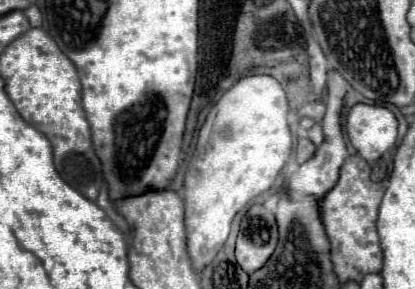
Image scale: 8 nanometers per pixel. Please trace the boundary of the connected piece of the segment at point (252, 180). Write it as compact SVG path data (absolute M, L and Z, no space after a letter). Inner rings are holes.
M255 74L255 76L245 76L237 84L233 84L221 100L211 108L205 124L199 130L197 146L193 152L193 158L187 166L185 172L185 230L187 230L187 246L189 246L189 256L191 262L197 270L205 268L219 248L225 244L231 228L233 216L247 206L249 200L255 196L267 192L275 180L281 168L285 166L293 138L291 130L287 124L287 114L289 114L289 102L283 86L267 74Z

